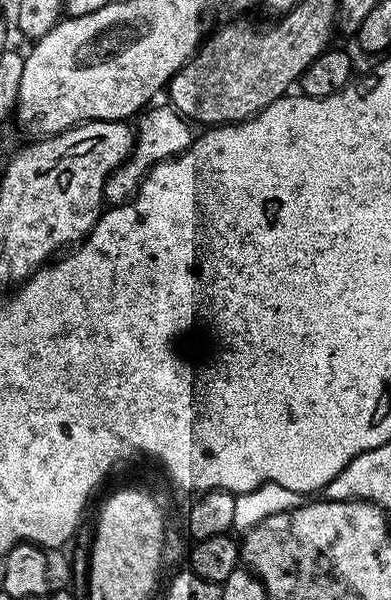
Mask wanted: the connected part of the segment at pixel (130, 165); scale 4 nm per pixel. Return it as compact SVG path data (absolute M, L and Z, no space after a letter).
M169 104L150 107L139 117L135 126L135 145L132 155L109 176L104 184L104 201L108 205L123 204L136 192L144 180L145 173L159 161L176 158L179 153L188 151L195 139L192 125L185 117L178 114Z

